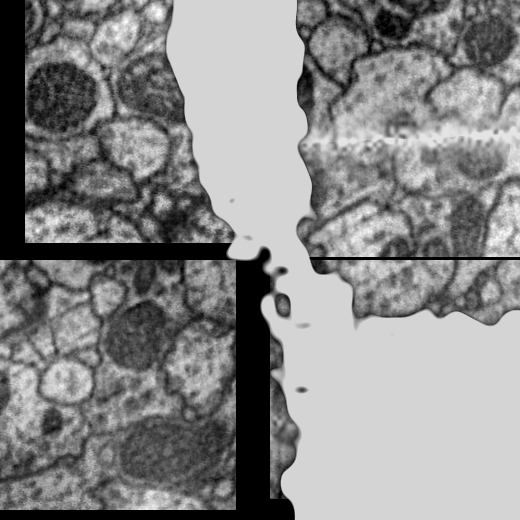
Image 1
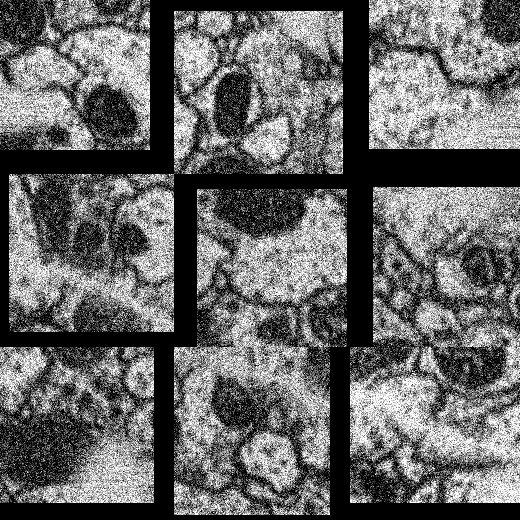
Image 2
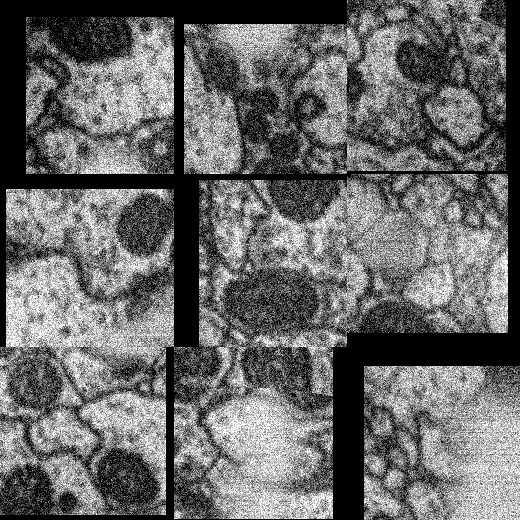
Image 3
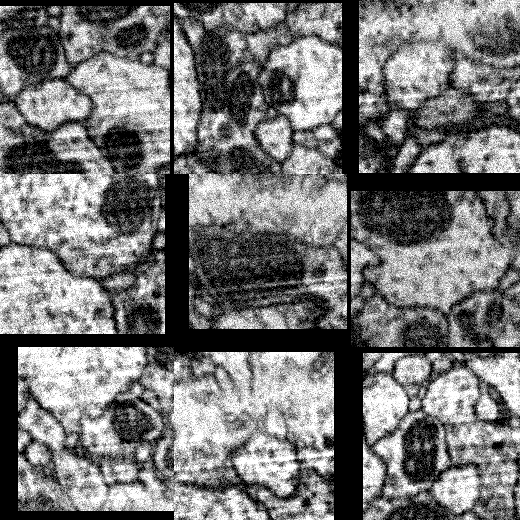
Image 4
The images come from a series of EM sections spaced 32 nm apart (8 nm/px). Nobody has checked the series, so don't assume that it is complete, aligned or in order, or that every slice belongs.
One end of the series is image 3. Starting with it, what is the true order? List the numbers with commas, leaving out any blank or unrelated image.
3, 2, 1, 4

